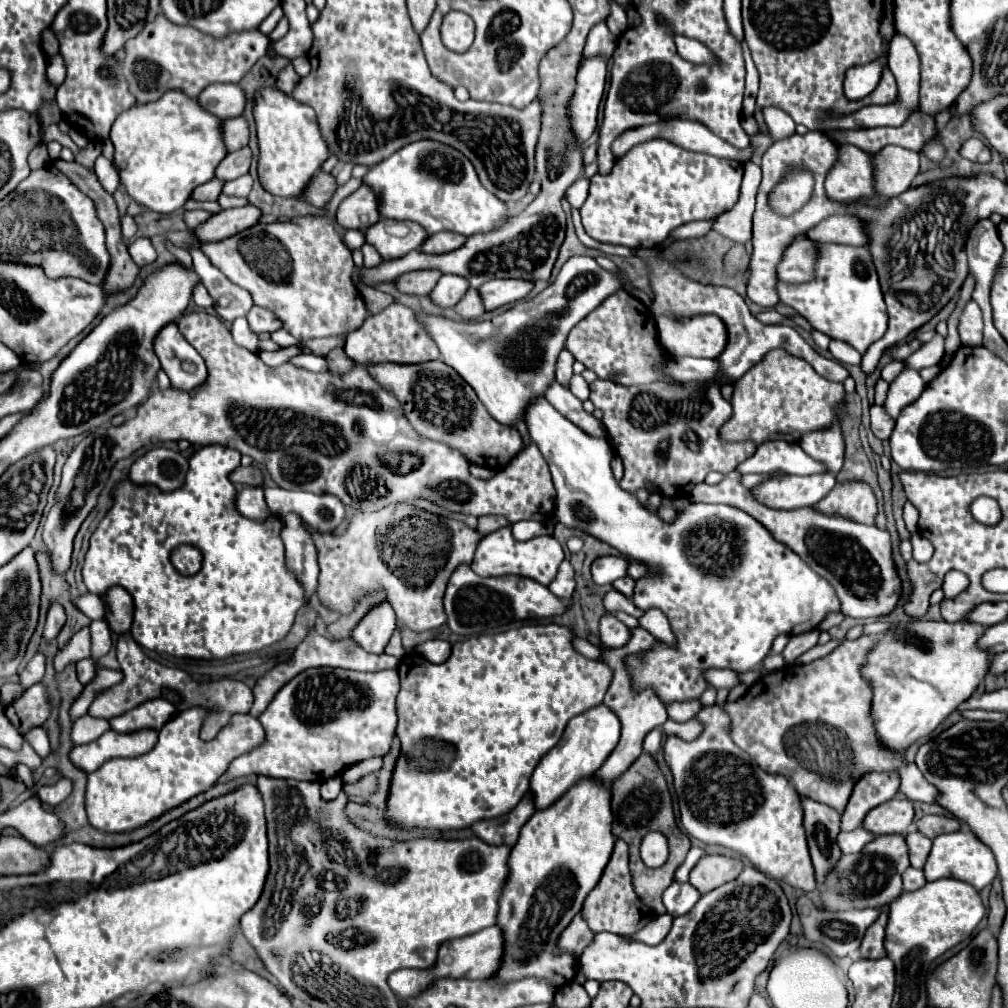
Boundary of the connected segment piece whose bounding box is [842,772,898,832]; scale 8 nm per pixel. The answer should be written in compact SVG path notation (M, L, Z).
M874 772L858 780L852 798L846 806L846 812L842 814L842 830L850 832L854 828L860 828L866 814L872 808L892 800L896 794L898 794L898 776L894 776L894 772L882 774Z

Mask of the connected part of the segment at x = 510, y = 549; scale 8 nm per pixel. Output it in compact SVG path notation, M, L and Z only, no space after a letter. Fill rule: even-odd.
M500 528L498 532L492 532L480 540L480 544L476 548L474 562L472 562L472 570L478 576L502 576L502 574L526 576L526 578L536 580L538 584L548 586L554 580L562 560L564 560L564 552L562 552L562 546L558 544L556 538L538 536L534 540L518 542L518 540L514 540L510 528Z

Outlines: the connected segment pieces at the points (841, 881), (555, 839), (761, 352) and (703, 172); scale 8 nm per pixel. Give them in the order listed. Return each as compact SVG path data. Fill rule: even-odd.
M886 834L872 840L860 854L842 856L834 872L820 888L824 908L884 908L902 894L902 872L908 868L908 846L900 834Z
M590 776L590 778L586 778L586 780L578 780L568 792L562 794L562 798L560 798L554 806L544 808L542 812L536 810L536 812L530 816L530 820L524 824L524 828L522 828L522 832L520 832L520 838L518 838L518 842L516 842L516 846L512 848L512 854L510 854L510 876L508 876L506 886L504 886L504 894L502 894L502 898L500 898L500 910L498 910L498 926L502 926L504 940L506 940L504 962L502 962L502 968L496 972L496 976L498 976L500 980L522 980L522 978L528 978L528 976L538 976L538 978L550 980L550 984L552 984L554 988L564 986L568 980L574 980L574 974L576 974L576 970L578 970L576 960L570 958L570 956L554 956L552 950L556 948L556 940L558 940L558 936L562 934L562 928L566 928L566 924L570 924L570 920L580 912L584 898L586 898L586 896L590 894L590 890L598 884L598 880L600 880L600 876L602 876L602 872L604 872L604 868L606 868L606 864L608 864L608 860L610 860L610 856L612 856L616 836L612 834L612 810L610 810L610 800L612 800L610 792L612 792L612 788L610 788L610 786L612 786L612 784L606 784L606 782L602 782L602 780L596 780L594 776Z
M638 250L638 256L650 262L650 280L652 280L652 288L654 288L654 304L652 304L654 316L716 314L724 320L724 324L728 328L728 346L718 356L718 360L722 360L722 364L726 364L726 372L730 372L730 376L742 376L752 366L756 366L770 350L782 348L796 358L804 358L820 376L824 376L832 382L844 382L848 378L848 370L840 362L820 356L814 348L810 348L810 344L804 342L804 338L794 328L784 326L784 324L768 326L768 324L762 324L760 320L756 320L750 314L744 298L738 292L734 292L730 288L704 286L694 280L688 280L668 260L660 258L660 250Z
M650 140L634 146L626 156L618 158L612 172L602 176L592 176L590 194L580 208L582 224L588 236L606 244L622 244L628 248L658 248L662 240L670 236L672 230L686 222L710 220L732 208L738 200L738 190L742 182L742 162L722 160L710 154L698 154L674 146L666 140Z

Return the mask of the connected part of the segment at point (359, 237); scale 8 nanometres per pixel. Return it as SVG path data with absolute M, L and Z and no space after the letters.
M348 230L346 236L344 236L344 240L346 240L346 244L350 248L360 248L366 242L364 240L364 230Z

